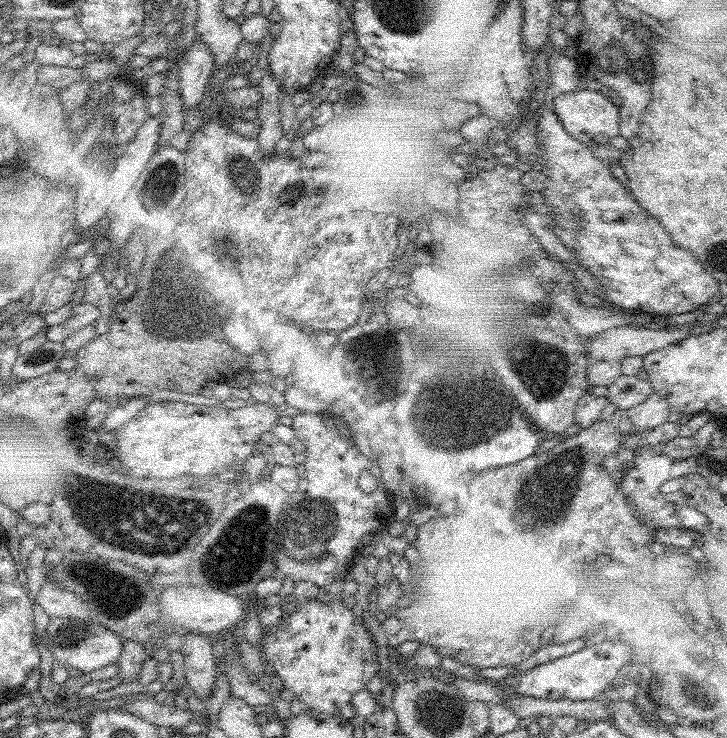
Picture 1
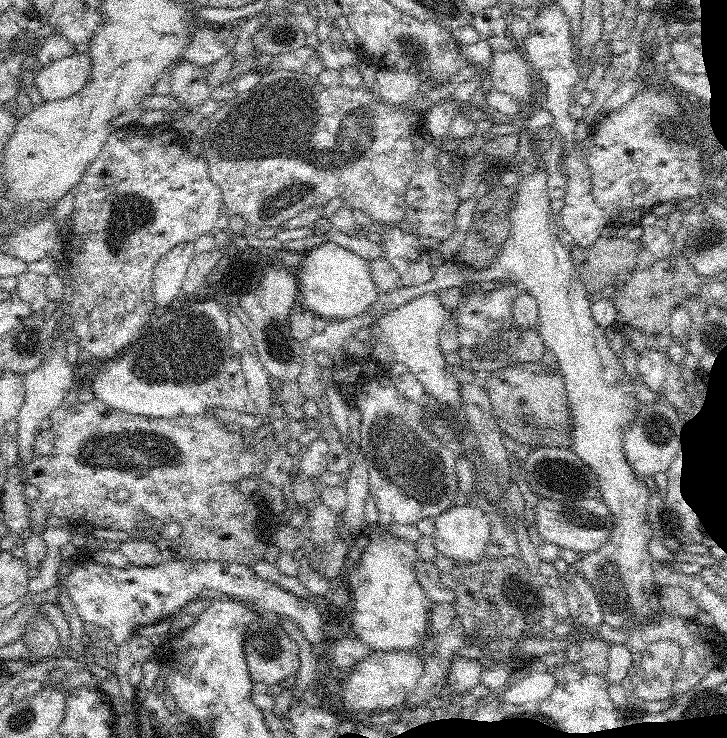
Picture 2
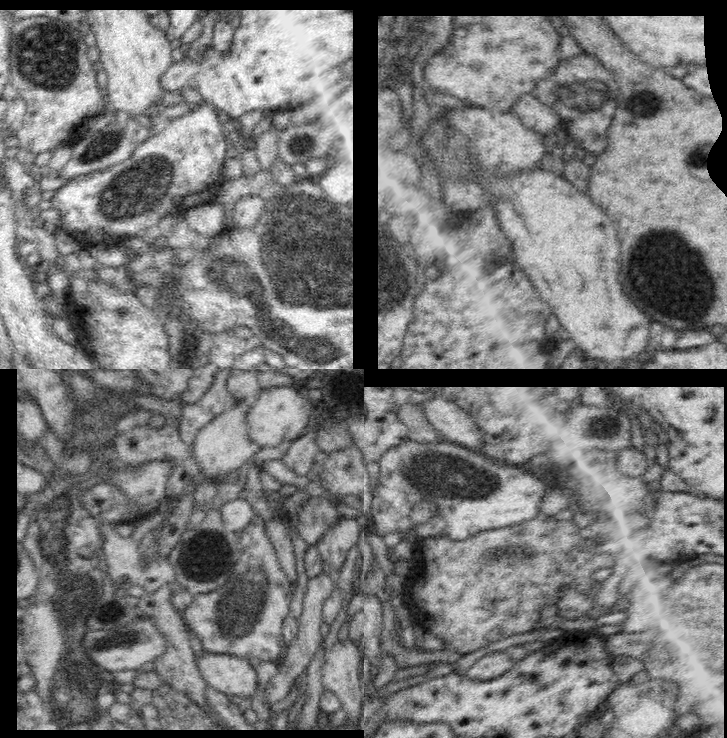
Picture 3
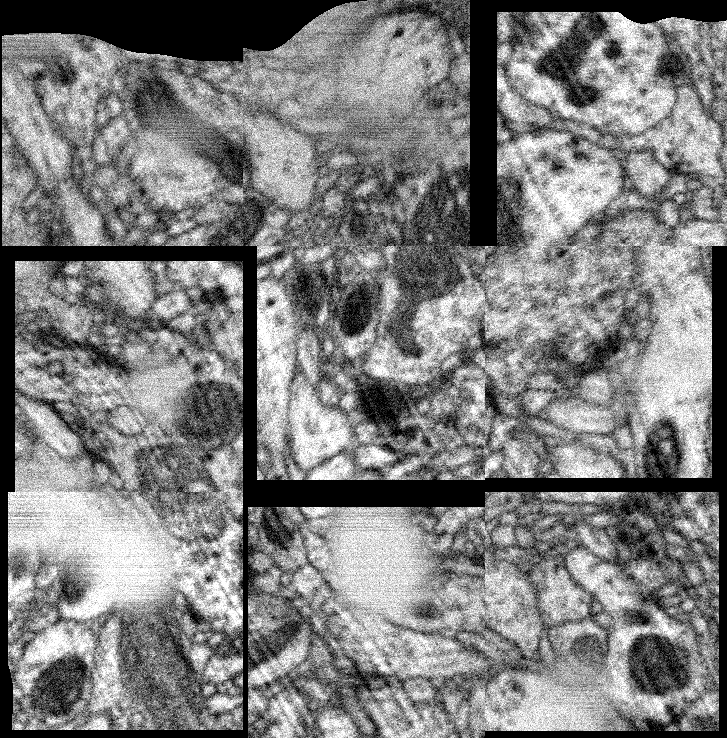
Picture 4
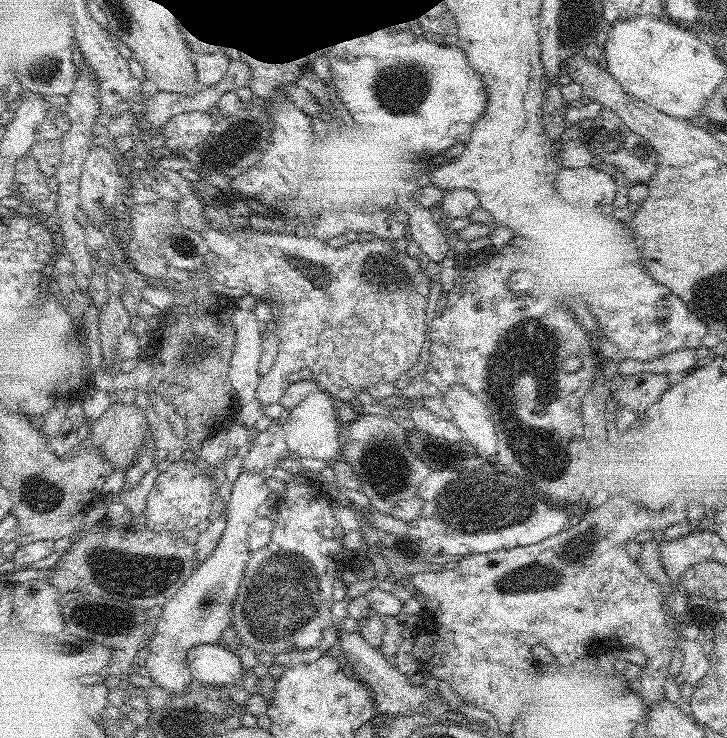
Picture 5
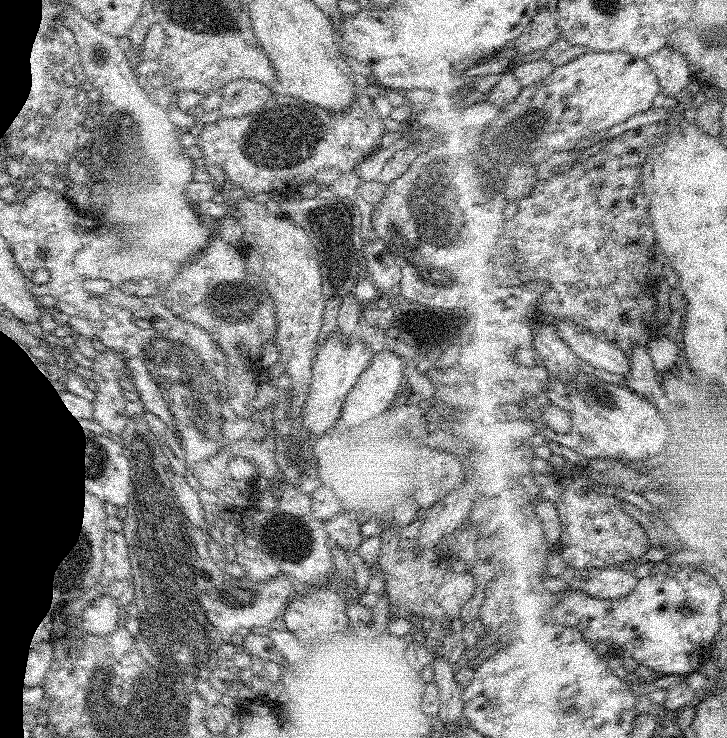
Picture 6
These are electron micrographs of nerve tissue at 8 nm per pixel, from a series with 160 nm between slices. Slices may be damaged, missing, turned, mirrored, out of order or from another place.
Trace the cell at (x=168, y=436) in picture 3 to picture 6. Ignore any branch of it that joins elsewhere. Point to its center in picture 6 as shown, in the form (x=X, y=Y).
(x=215, y=294)

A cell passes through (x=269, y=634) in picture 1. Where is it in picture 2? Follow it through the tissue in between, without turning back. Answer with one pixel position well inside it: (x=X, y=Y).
(x=390, y=609)

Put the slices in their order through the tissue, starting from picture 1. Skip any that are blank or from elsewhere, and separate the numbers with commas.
1, 5, 2, 3, 6, 4

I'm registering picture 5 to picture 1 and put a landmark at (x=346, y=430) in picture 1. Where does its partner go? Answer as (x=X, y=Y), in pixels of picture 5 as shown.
(x=321, y=486)

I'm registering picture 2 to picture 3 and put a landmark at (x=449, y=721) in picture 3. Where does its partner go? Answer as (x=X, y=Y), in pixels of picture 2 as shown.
(x=189, y=593)

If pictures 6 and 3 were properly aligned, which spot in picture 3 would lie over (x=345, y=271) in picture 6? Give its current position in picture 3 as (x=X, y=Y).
(x=194, y=342)

